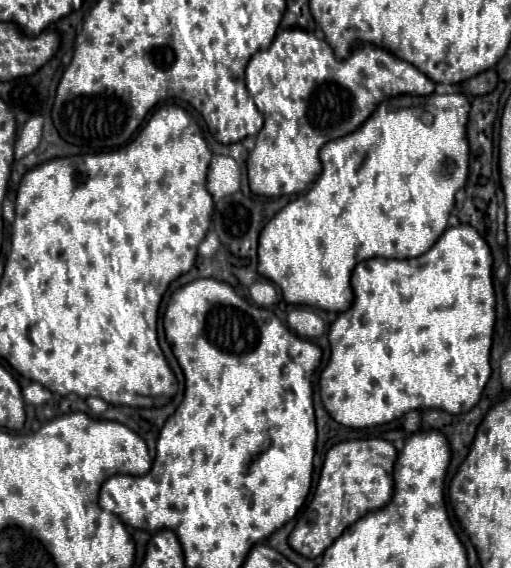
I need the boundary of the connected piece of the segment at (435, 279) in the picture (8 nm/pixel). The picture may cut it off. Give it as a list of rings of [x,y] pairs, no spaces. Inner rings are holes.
[[[470,226],[448,228],[422,256],[408,260],[370,258],[352,272],[352,306],[332,322],[330,362],[320,374],[320,398],[328,414],[350,428],[386,424],[416,408],[440,408],[450,414],[470,412],[491,376],[490,351],[495,326],[492,254]]]

